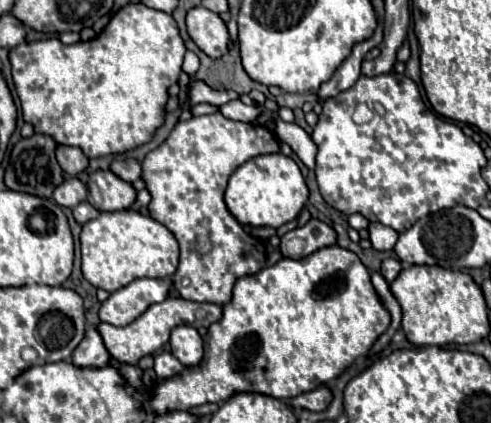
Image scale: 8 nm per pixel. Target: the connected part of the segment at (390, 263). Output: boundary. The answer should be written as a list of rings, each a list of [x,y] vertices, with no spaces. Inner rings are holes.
[[[388,258],[388,260],[382,262],[382,270],[380,272],[386,278],[386,282],[392,282],[400,274],[400,270],[402,270],[402,264],[398,260],[394,260],[394,258]]]

